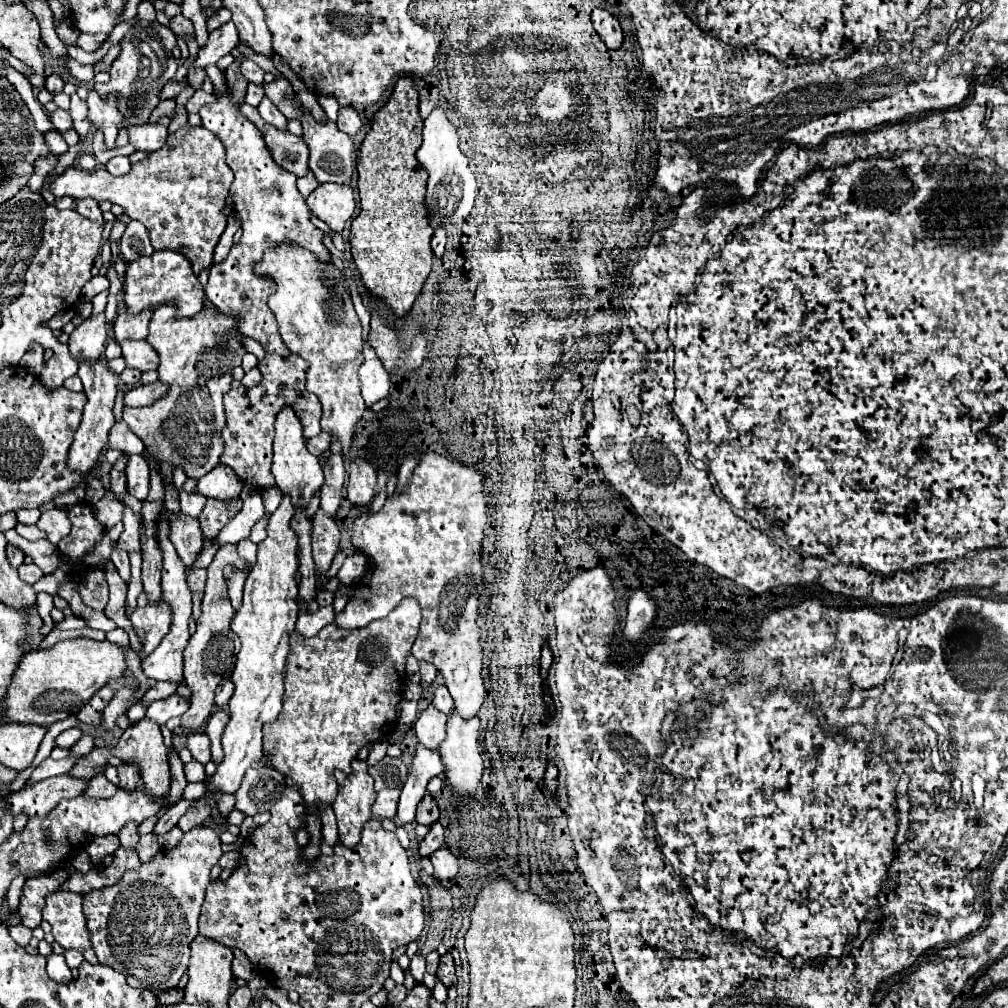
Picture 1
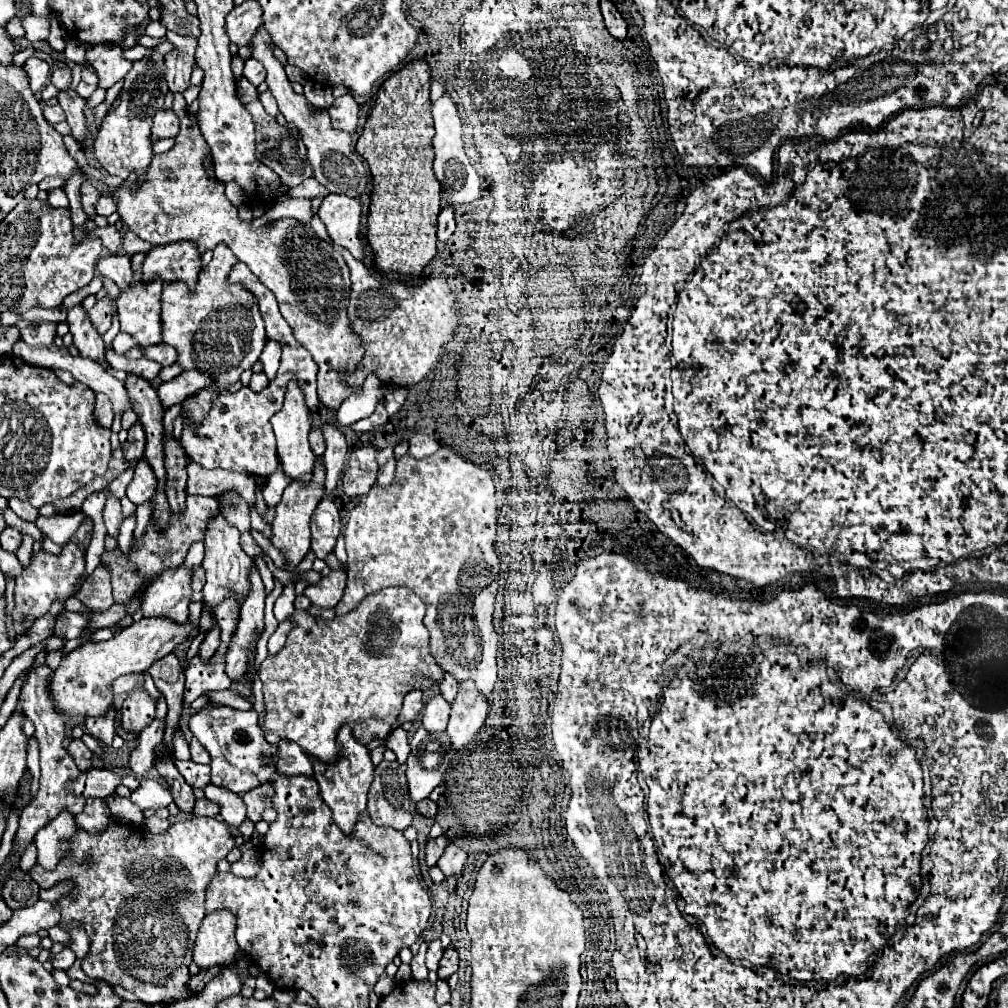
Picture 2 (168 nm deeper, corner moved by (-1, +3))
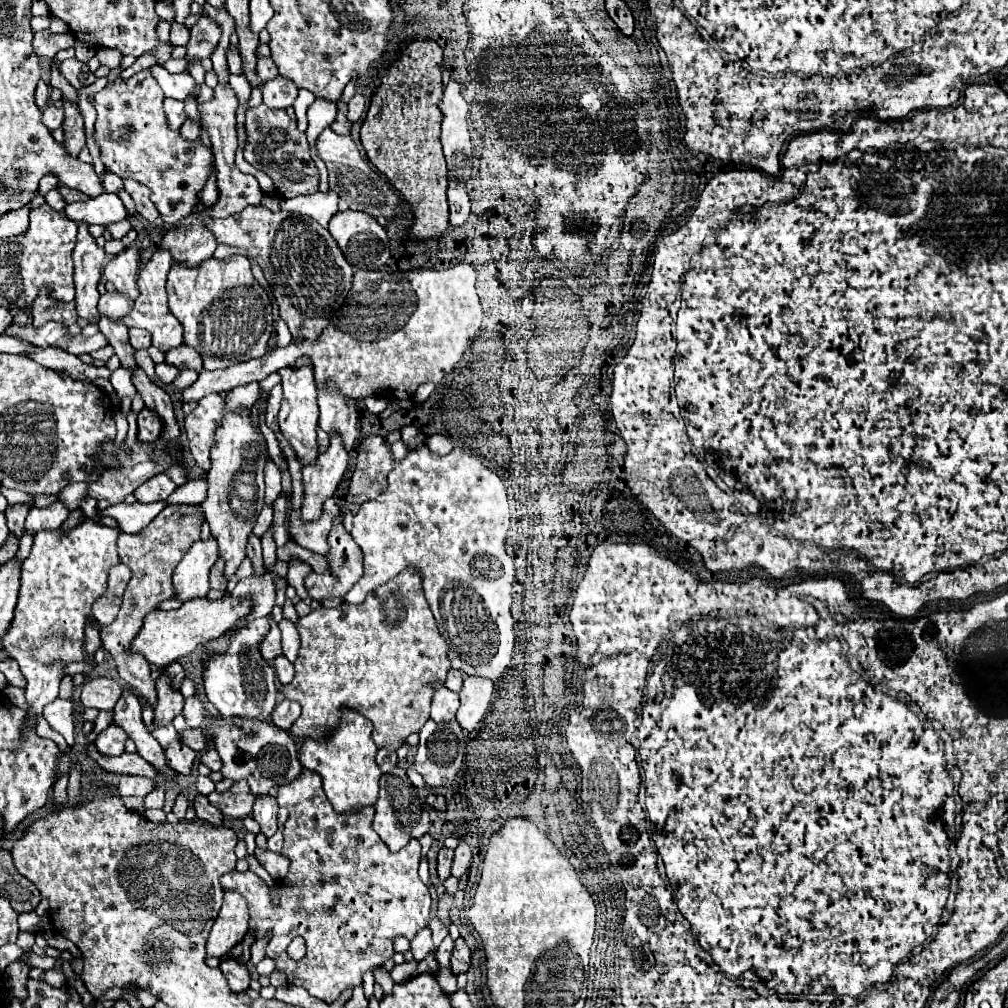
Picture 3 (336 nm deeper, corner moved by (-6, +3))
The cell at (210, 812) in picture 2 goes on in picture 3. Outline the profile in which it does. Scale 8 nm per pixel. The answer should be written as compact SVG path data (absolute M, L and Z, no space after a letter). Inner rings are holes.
M240 781L234 783L226 793L210 793L208 801L220 809L226 817L234 817L234 819L244 819L244 817L252 817L252 807L254 807L254 799L258 799L250 787Z

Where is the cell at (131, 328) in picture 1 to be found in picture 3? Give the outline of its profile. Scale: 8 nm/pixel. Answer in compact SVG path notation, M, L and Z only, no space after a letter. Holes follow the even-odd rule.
M162 247L152 255L152 259L146 263L146 267L140 271L138 277L138 287L140 287L140 297L134 301L134 309L130 311L128 317L124 317L126 327L140 327L152 333L152 345L158 347L160 351L170 351L178 345L182 345L182 325L180 321L170 313L168 309L168 297L166 297L166 275L172 267L170 251L162 251Z

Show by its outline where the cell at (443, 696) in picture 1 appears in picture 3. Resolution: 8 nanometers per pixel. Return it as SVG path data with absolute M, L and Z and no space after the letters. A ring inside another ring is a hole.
M450 669L448 671L448 679L446 679L446 687L450 689L450 691L460 691L460 687L462 687L462 681L464 681L464 673L462 671L458 671L458 669Z

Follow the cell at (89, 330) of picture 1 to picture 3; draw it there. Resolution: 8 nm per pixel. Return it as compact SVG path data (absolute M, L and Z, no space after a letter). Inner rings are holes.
M114 291L114 293L104 293L104 295L100 297L100 301L98 301L98 311L100 311L102 315L110 317L112 321L116 321L116 319L126 317L126 315L132 311L132 305L134 305L134 301L132 301L130 297Z

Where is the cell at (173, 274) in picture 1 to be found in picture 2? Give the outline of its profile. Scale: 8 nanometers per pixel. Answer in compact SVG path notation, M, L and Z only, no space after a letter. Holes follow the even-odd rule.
M177 241L153 247L145 255L141 281L149 283L155 277L159 277L163 283L183 281L189 291L193 291L199 279L199 271L201 255L197 251L197 245L193 245L191 241Z

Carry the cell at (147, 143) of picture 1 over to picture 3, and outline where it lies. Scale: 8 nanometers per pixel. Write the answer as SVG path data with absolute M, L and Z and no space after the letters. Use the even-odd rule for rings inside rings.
M164 99L164 111L166 111L166 117L168 117L170 129L178 131L180 125L186 121L184 103L182 101L176 101L176 99Z

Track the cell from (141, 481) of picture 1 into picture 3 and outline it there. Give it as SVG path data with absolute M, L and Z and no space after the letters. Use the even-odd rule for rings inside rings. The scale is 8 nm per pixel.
M156 475L138 487L134 497L140 503L154 503L154 501L164 501L174 489L176 485L168 475Z

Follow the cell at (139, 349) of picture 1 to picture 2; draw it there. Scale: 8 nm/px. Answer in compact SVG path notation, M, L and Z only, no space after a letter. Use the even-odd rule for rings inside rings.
M157 343L157 345L143 347L143 357L151 359L151 361L157 361L163 367L167 367L167 365L173 365L175 363L177 351L173 347L169 347L167 343Z

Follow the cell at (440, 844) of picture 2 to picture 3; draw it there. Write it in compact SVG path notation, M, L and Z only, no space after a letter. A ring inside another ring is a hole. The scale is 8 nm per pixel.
M442 847L440 853L438 853L438 877L440 877L442 883L450 877L452 857L454 857L454 851L452 849L446 849L446 847Z

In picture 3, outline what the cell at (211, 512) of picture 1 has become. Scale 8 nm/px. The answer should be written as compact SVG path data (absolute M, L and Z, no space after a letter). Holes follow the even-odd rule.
M168 505L148 527L144 527L140 533L128 535L122 533L118 539L118 555L122 563L126 563L134 577L130 579L126 593L124 593L124 605L118 613L118 617L110 623L104 625L100 631L102 637L102 647L114 657L118 675L132 687L136 689L138 695L142 695L150 705L156 703L154 695L154 681L150 677L150 667L146 659L138 653L128 653L130 645L136 637L136 633L142 629L144 617L158 609L158 605L166 599L174 597L174 585L172 585L172 573L176 563L186 555L186 551L192 547L194 541L200 539L200 527L202 527L202 509L200 507L188 507L188 505Z

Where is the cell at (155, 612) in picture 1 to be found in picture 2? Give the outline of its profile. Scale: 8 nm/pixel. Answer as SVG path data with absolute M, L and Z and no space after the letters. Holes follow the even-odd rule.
M179 567L165 571L143 593L143 617L173 619L175 623L187 623L189 597L191 597L193 569Z

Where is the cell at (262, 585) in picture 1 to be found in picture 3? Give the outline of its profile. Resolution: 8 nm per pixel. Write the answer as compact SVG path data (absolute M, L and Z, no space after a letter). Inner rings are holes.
M330 435L330 447L318 455L316 463L302 469L304 475L304 503L302 519L318 521L322 513L322 503L330 499L348 467L348 451L342 443L342 435Z

